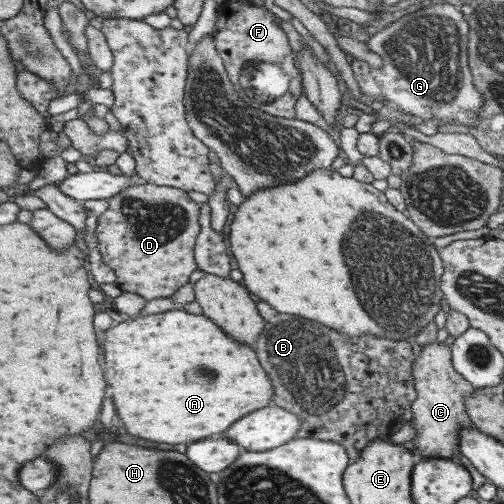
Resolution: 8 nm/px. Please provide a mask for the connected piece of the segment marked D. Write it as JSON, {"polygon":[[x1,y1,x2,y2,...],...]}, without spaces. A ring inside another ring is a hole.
{"polygon":[[150,183,127,188,108,201,109,210,99,216,96,232,105,264,117,273,116,285,123,292,137,293,148,301,171,297,187,285,191,274,198,268,196,244,201,232,203,206,193,202,186,190]]}

